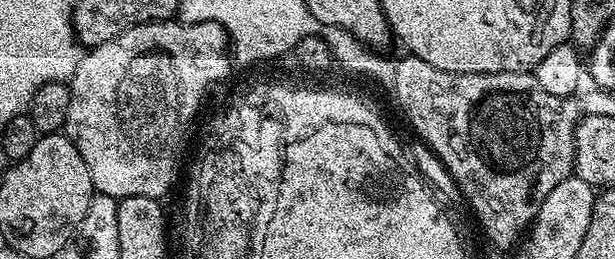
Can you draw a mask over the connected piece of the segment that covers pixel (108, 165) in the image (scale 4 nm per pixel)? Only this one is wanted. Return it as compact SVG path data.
M161 21L143 23L123 31L118 37L81 54L76 74L70 80L72 96L67 113L66 134L82 153L90 169L93 188L118 201L130 197L165 198L176 179L180 154L196 123L196 114L215 83L232 71L228 56L228 32L216 23Z

